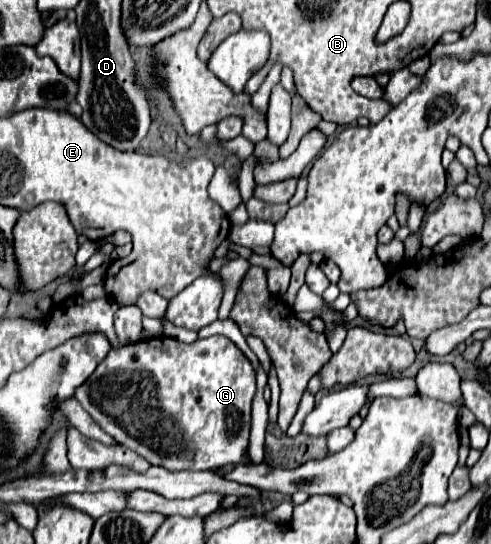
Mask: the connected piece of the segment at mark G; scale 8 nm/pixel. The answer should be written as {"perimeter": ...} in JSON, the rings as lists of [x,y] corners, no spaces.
{"perimeter":[[[154,337],[154,339],[146,339],[146,341],[142,339],[134,345],[126,345],[116,351],[110,351],[108,357],[100,363],[100,367],[96,367],[96,371],[92,373],[92,379],[88,379],[88,383],[84,383],[84,387],[80,387],[80,391],[76,391],[76,399],[80,401],[84,411],[88,411],[88,415],[100,425],[102,431],[106,431],[110,437],[114,437],[114,441],[118,445],[124,445],[124,447],[132,449],[134,453],[142,455],[150,465],[158,465],[168,471],[212,471],[212,469],[218,469],[224,465],[250,465],[248,437],[250,437],[250,405],[252,405],[254,393],[256,393],[256,375],[254,375],[252,363],[226,337],[198,339],[192,345],[184,345],[172,337]]]}

